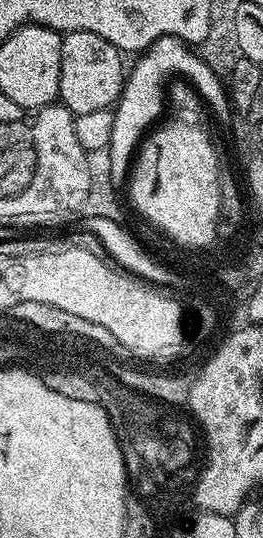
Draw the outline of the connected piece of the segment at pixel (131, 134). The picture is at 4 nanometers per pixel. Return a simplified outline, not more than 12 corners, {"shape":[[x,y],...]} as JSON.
{"shape":[[163,35],[129,69],[106,149],[127,181],[140,141],[183,78],[228,126],[234,109],[214,68]]}

